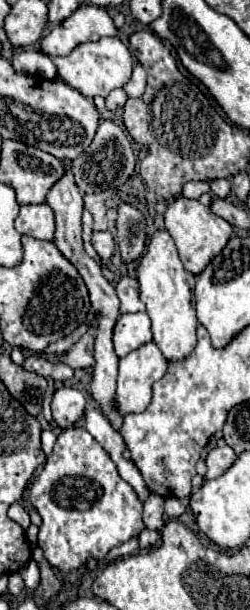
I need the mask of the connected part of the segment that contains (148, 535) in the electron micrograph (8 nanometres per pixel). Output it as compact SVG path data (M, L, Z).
M143 529L143 531L141 531L141 535L139 535L139 547L141 547L143 551L147 551L147 549L155 547L157 539L159 539L159 533L157 533L157 531L149 531L149 529Z

